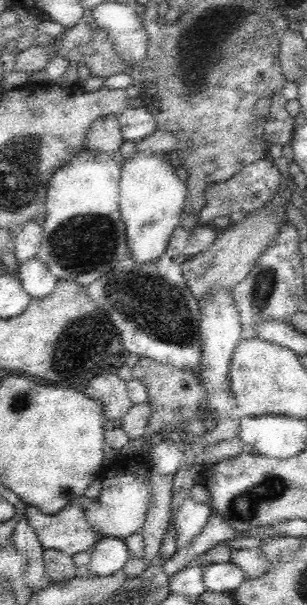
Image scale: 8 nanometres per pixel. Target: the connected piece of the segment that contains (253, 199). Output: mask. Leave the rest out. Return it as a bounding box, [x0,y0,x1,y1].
[195,159,282,225]

